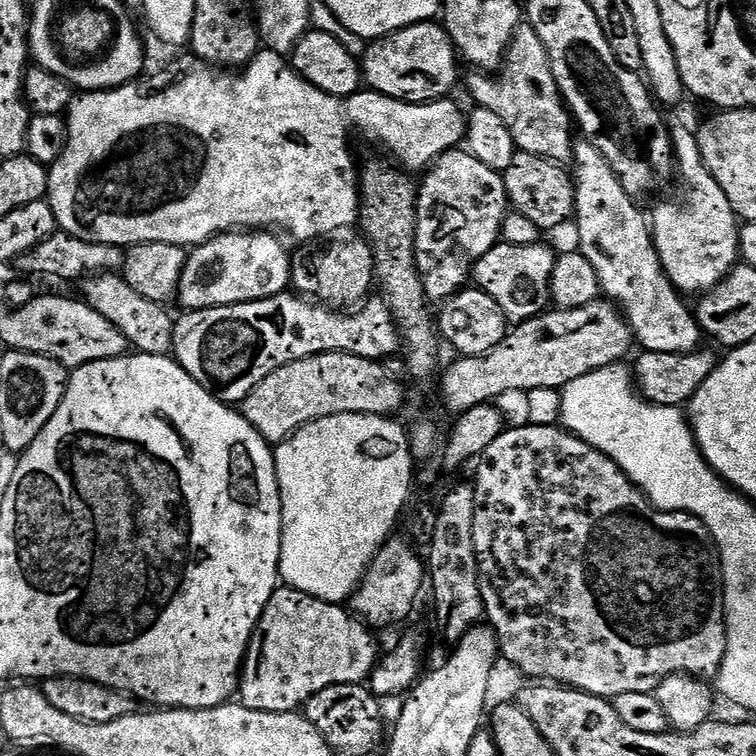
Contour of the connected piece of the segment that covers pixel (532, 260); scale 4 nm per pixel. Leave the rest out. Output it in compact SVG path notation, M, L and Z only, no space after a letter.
M501 242L489 250L476 264L475 287L490 294L490 298L494 298L494 302L502 306L504 316L513 325L539 316L549 307L557 253L551 252L546 244L541 242L530 246L514 246Z

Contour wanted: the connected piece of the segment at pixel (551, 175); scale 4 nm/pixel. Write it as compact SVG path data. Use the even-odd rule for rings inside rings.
M516 151L510 166L502 174L508 203L518 214L530 218L534 226L542 230L556 228L573 219L576 210L576 186L569 169L555 160L547 160L538 154Z

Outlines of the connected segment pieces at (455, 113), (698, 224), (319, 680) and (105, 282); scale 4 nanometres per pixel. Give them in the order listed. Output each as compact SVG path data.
M261 50L256 53L256 57L245 64L243 68L236 70L221 70L213 65L207 64L204 60L199 60L195 54L187 54L188 56L180 56L173 64L165 66L161 72L156 72L153 76L145 75L143 78L137 78L123 84L117 88L105 88L103 92L85 92L81 91L79 94L73 95L70 106L66 113L68 122L68 137L66 138L66 146L62 150L62 154L58 158L58 162L54 162L48 168L48 205L54 210L54 218L56 219L57 229L66 234L70 234L74 238L82 238L82 242L98 242L99 244L109 244L110 246L118 246L122 249L129 249L133 244L149 244L150 242L166 242L167 244L178 244L181 246L195 246L197 244L205 244L205 242L212 236L218 236L221 232L231 232L233 230L276 230L280 227L281 233L289 232L296 240L312 240L308 242L316 242L319 236L331 237L333 234L340 234L343 228L348 228L351 224L355 225L358 220L358 213L360 211L360 189L358 187L358 164L352 161L352 148L348 145L348 135L352 131L361 132L368 140L373 140L376 144L385 144L392 153L390 153L393 161L399 162L405 169L413 170L412 168L420 168L419 170L427 170L431 168L433 162L436 161L442 154L453 151L457 147L456 144L465 139L466 136L466 112L465 109L460 109L458 105L452 101L452 98L445 98L443 100L431 100L428 104L407 104L401 100L395 100L389 96L383 96L380 92L371 90L361 90L352 96L345 96L343 98L338 96L331 96L322 90L318 90L318 86L314 86L310 82L306 82L301 76L292 69L291 63L285 57L279 56L277 52L270 52Z
M688 128L671 129L674 145L674 160L678 165L678 176L684 179L684 189L673 200L664 200L656 209L650 212L650 227L652 240L656 243L656 253L664 267L664 273L676 287L677 292L687 294L696 292L703 294L718 286L727 278L729 272L736 267L740 255L740 229L741 221L736 211L730 206L722 186L708 173L704 159L700 157L700 141L697 133Z
M277 587L276 593L266 602L262 618L254 630L240 670L239 703L250 710L267 712L295 712L303 709L308 699L320 690L342 683L364 684L371 677L382 655L376 645L377 633L353 614L344 604L327 604L297 588Z
M97 274L83 281L84 293L82 299L102 318L114 322L118 330L128 339L129 345L137 353L146 356L167 356L172 350L172 326L174 316L171 316L165 305L150 302L150 298L142 298L138 290L133 290L120 274Z

